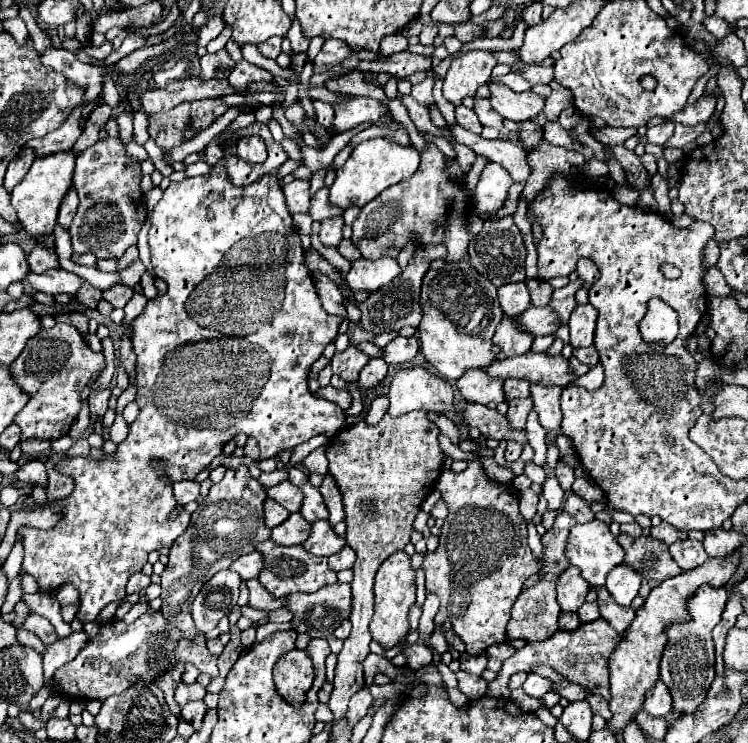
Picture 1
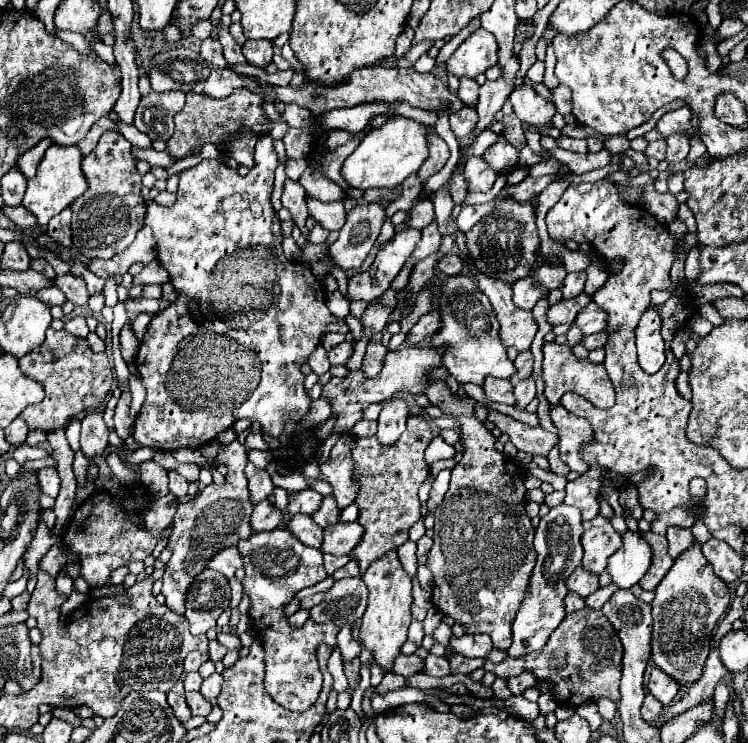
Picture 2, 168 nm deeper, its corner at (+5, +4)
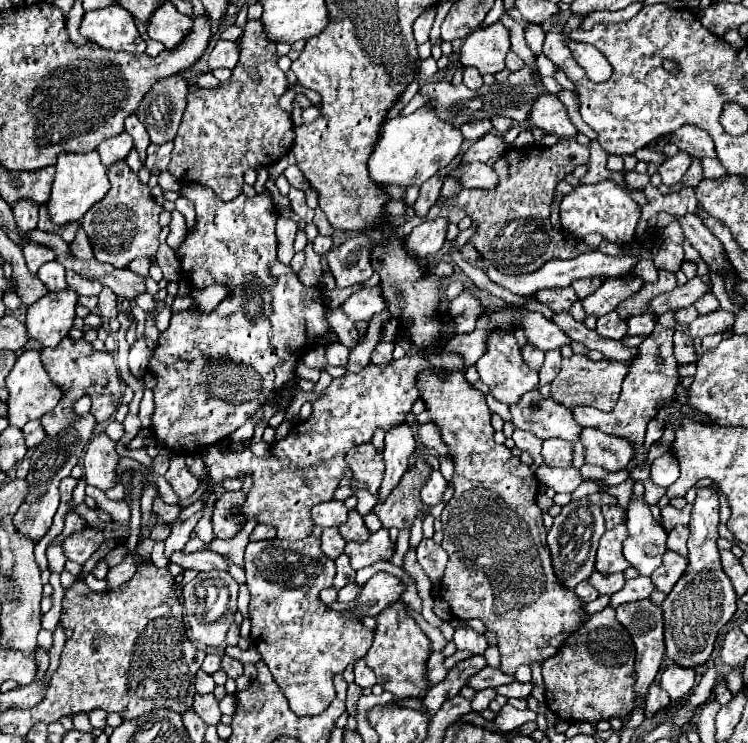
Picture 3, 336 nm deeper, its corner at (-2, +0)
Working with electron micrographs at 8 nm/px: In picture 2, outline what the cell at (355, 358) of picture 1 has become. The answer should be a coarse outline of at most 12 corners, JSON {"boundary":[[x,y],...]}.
{"boundary":[[344,341],[328,351],[332,365],[346,365],[352,343]]}

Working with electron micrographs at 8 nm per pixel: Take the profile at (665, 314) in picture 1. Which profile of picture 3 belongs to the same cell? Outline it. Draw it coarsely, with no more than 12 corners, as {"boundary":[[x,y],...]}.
{"boundary":[[693,277],[675,291],[657,295],[651,311],[665,311],[693,305],[711,291],[709,283]]}

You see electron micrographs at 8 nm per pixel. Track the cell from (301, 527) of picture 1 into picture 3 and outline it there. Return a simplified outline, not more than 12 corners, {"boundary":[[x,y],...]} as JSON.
{"boundary":[[337,527],[323,529],[321,549],[329,559],[343,553]]}

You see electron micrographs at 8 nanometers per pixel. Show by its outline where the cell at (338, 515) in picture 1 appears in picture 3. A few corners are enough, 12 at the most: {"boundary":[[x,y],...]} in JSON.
{"boundary":[[371,443],[345,455],[353,479],[377,495],[383,471],[381,453]]}

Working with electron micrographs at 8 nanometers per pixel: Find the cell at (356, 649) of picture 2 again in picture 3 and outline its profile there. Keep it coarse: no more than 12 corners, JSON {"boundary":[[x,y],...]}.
{"boundary":[[363,659],[353,665],[355,683],[363,689],[375,685],[375,673]]}

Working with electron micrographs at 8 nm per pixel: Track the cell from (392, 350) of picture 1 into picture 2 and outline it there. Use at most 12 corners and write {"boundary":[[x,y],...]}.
{"boundary":[[432,309],[412,327],[406,343],[418,345],[440,329],[440,311]]}

